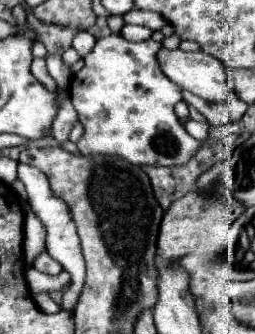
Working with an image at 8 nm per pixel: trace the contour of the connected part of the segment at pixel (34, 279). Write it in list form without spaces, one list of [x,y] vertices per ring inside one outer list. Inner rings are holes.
[[[34,268],[26,270],[26,280],[28,280],[28,288],[32,290],[32,294],[38,292],[54,292],[54,290],[62,290],[64,286],[68,286],[71,282],[71,276],[66,270],[62,274],[58,274],[56,278],[50,278]]]

